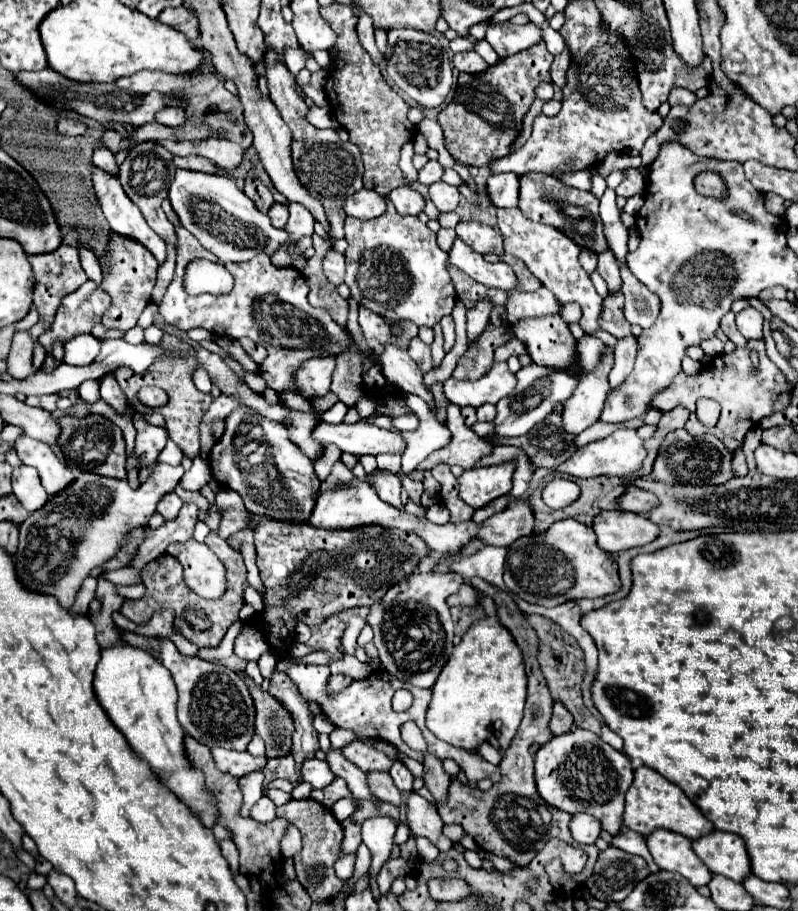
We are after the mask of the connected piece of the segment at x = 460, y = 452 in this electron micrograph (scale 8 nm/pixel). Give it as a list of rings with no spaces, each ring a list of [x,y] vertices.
[[[456,404],[448,406],[448,428],[452,432],[452,442],[446,448],[440,448],[440,450],[432,452],[422,464],[418,464],[418,470],[434,468],[440,462],[450,464],[450,466],[458,464],[464,470],[470,470],[470,468],[476,466],[478,460],[492,454],[494,446],[490,442],[482,440],[480,436],[476,436],[464,424],[464,420],[460,416],[460,408]]]

